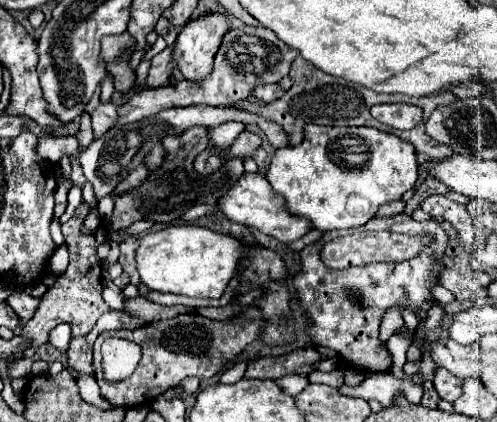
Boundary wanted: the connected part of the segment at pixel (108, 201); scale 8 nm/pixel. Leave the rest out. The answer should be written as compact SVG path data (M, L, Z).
M108 195L98 200L98 211L103 219L108 219L112 216L114 210L113 198Z

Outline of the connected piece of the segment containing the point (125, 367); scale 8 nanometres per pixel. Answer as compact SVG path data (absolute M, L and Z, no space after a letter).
M109 337L102 344L101 355L104 378L116 382L132 376L142 358L142 350L132 340Z

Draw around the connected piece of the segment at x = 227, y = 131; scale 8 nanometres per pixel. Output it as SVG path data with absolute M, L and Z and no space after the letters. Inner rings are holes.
M226 122L216 128L208 130L208 140L212 146L218 146L220 150L228 150L230 144L236 140L236 136L244 130L245 125L242 122Z

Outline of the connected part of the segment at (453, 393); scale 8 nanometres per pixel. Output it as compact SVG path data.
M438 368L436 370L436 376L434 376L434 388L436 392L440 394L442 400L448 400L448 402L454 402L460 394L462 394L462 380L458 380L454 374L450 374L448 370L444 368Z

